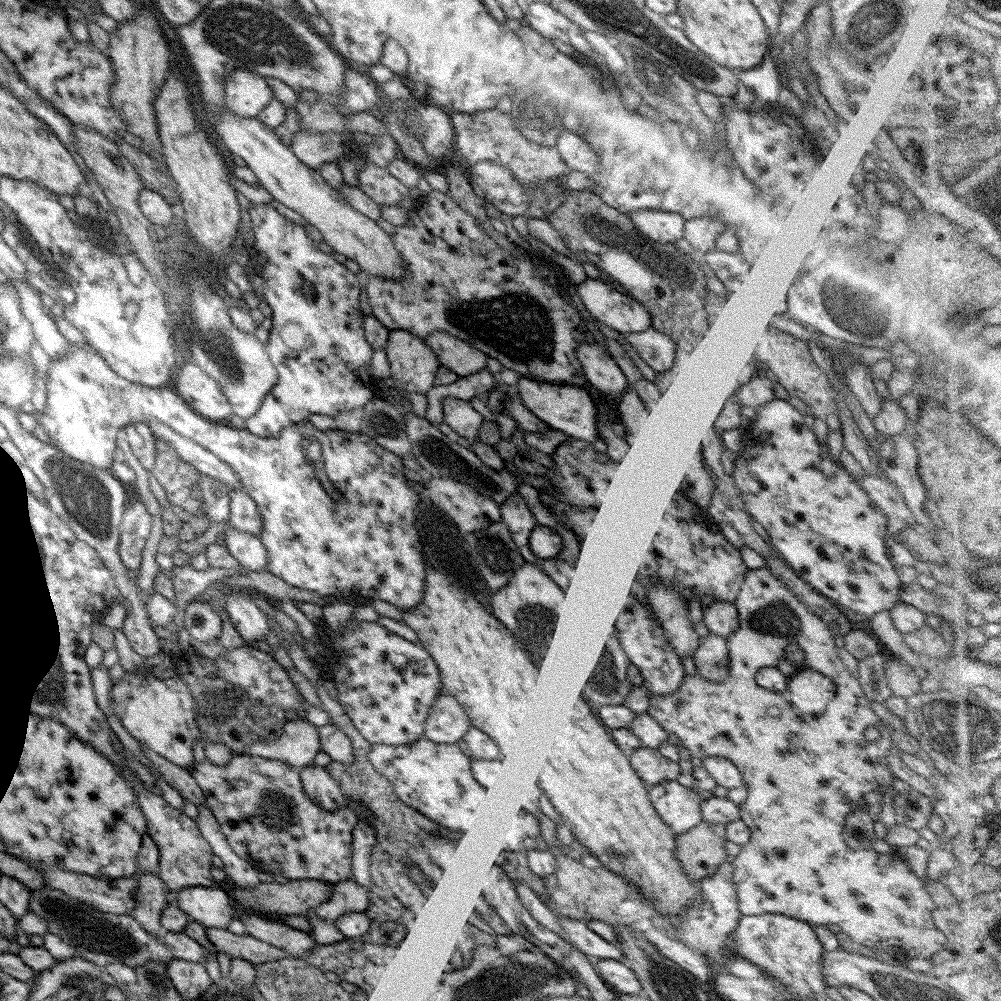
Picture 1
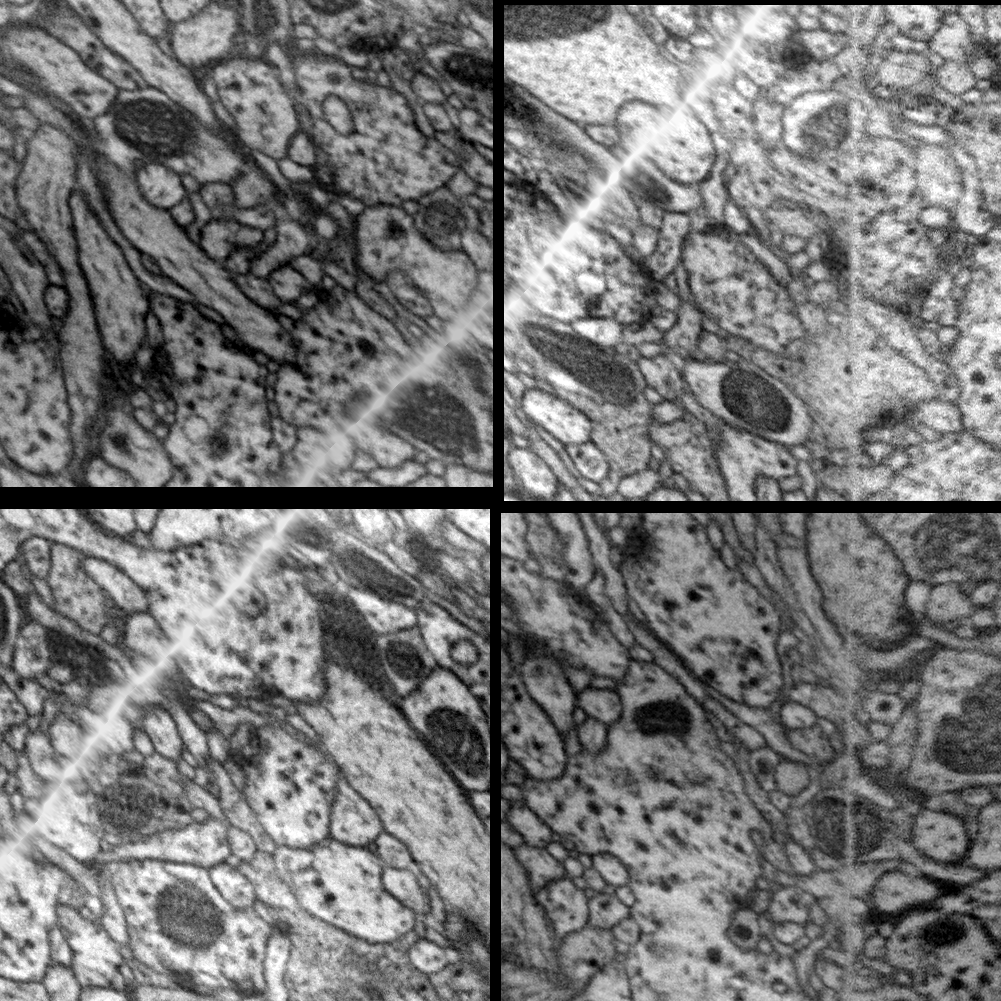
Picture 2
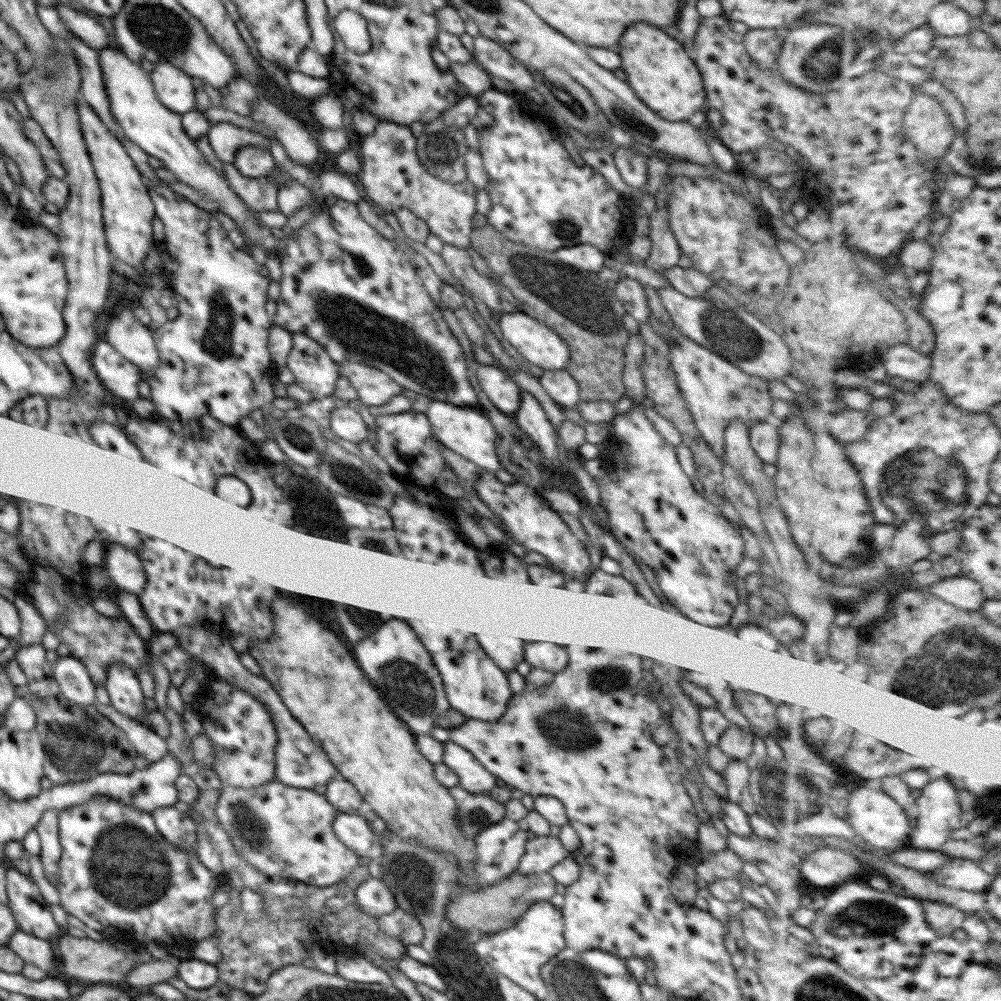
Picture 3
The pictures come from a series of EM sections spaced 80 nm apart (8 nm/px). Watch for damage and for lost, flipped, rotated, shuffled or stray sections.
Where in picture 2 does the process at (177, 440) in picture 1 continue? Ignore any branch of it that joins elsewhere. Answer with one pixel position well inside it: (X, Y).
(125, 592)

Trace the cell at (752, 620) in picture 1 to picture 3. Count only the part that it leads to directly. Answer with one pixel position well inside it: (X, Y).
(567, 741)

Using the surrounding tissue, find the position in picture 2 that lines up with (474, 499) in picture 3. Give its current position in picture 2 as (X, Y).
(505, 593)

